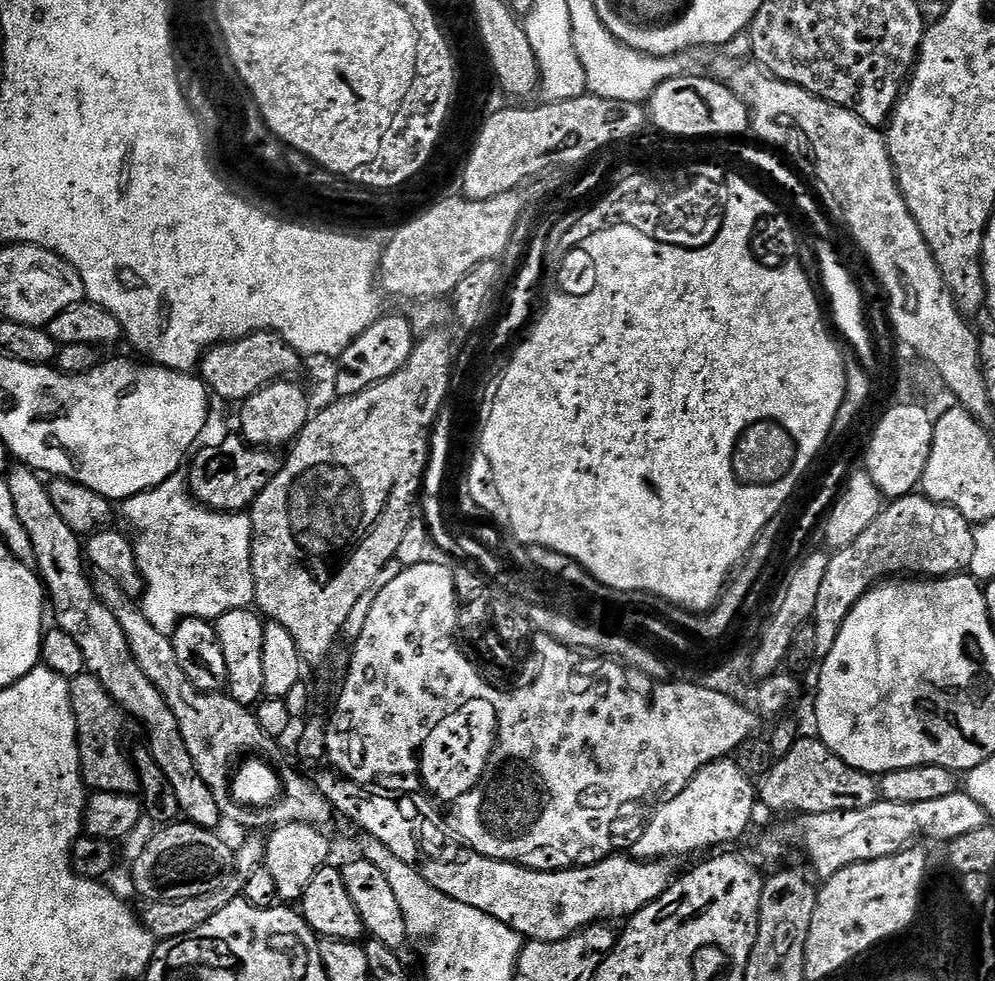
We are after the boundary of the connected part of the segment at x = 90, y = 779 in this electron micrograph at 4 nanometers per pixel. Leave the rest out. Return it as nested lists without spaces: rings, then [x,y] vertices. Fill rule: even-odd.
[[[85,670],[69,679],[70,706],[76,719],[76,737],[80,751],[80,773],[92,792],[113,792],[127,796],[140,792],[140,773],[126,753],[120,749],[120,735],[124,732],[126,713],[102,682]]]

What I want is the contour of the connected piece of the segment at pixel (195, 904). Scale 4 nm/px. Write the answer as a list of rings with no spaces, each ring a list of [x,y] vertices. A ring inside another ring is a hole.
[[[248,840],[236,852],[236,867],[233,868],[231,876],[225,880],[218,890],[214,890],[210,894],[202,894],[198,898],[186,898],[185,900],[154,900],[145,903],[144,909],[139,909],[138,915],[141,924],[157,941],[169,940],[170,938],[178,938],[190,934],[190,930],[198,930],[198,926],[202,926],[202,922],[210,922],[210,918],[214,918],[214,914],[218,914],[218,910],[222,910],[222,906],[230,906],[232,900],[237,899],[243,893],[246,882],[250,878],[250,874],[254,874],[256,868],[261,867],[264,862],[265,841]]]

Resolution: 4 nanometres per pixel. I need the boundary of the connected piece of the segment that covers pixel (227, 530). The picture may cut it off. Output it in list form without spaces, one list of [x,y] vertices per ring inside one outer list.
[[[181,470],[174,473],[166,482],[162,482],[157,488],[151,488],[148,492],[143,492],[137,496],[131,496],[129,500],[123,501],[122,508],[128,515],[128,520],[141,532],[140,537],[135,537],[136,559],[140,562],[140,572],[144,575],[144,594],[142,597],[142,607],[146,618],[158,630],[166,633],[173,633],[177,626],[186,618],[196,616],[199,620],[215,621],[222,614],[226,614],[235,608],[247,608],[256,599],[256,587],[254,586],[254,570],[252,569],[252,517],[239,512],[213,512],[212,509],[204,507],[198,501],[192,499],[192,494],[188,490],[188,473]]]

